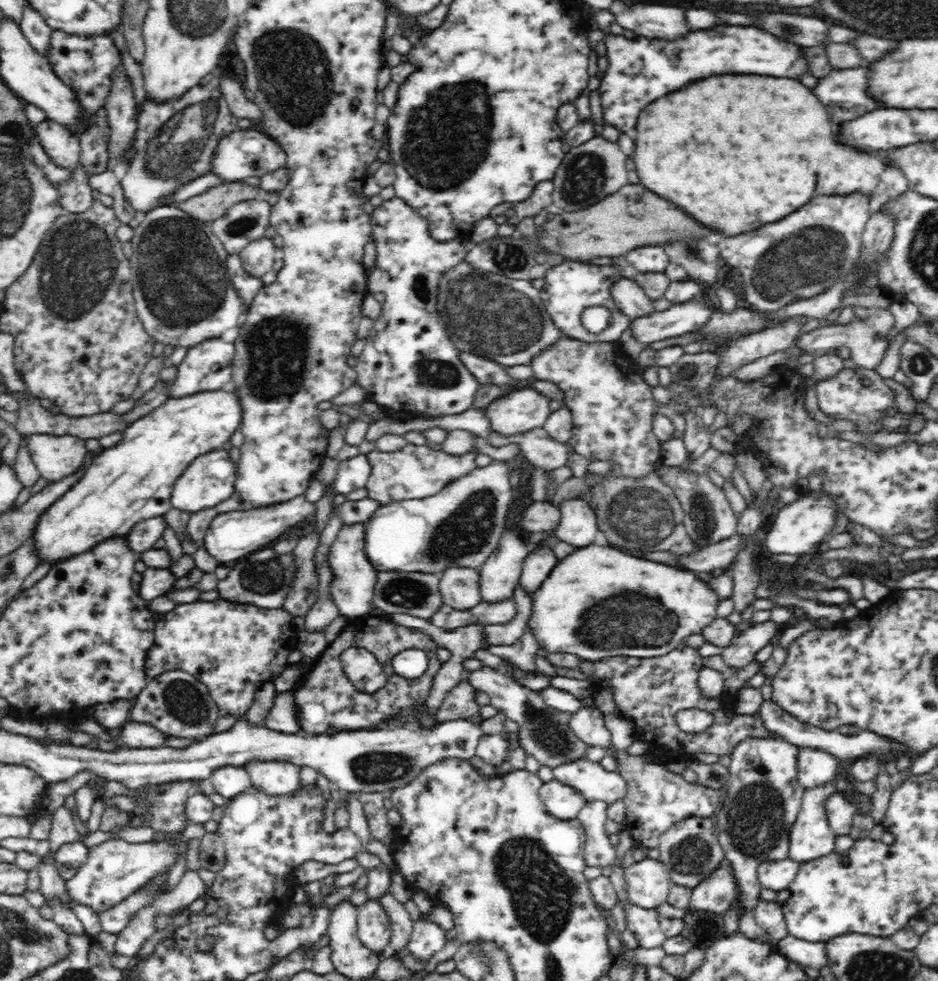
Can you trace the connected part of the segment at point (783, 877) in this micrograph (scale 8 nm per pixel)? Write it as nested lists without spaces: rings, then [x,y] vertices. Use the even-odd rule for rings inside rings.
[[[788,856],[759,860],[756,865],[759,883],[762,887],[772,889],[775,892],[784,888],[795,875],[798,863],[798,861],[792,860]]]

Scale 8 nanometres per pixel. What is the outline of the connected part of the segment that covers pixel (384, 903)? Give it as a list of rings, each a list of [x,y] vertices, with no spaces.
[[[380,893],[374,899],[387,914],[391,926],[391,937],[383,955],[398,957],[404,953],[405,944],[412,932],[414,921],[408,916],[408,911],[403,907],[403,904],[394,899],[391,893]]]

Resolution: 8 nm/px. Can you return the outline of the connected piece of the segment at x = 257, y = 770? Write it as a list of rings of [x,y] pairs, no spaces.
[[[252,757],[247,760],[243,766],[248,771],[251,783],[256,785],[258,789],[264,789],[266,793],[285,793],[297,787],[302,777],[302,769],[288,761],[276,759],[264,759],[264,757]]]

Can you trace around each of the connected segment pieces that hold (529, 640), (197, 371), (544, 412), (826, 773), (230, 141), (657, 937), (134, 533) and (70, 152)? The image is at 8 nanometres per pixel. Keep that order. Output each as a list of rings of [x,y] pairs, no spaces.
[[[526,628],[524,634],[520,636],[517,642],[512,644],[498,644],[498,646],[488,647],[489,651],[496,654],[512,664],[520,672],[530,672],[531,674],[541,674],[536,665],[538,660],[538,645],[536,640],[530,635],[530,631]]]
[[[220,336],[204,337],[201,341],[186,347],[186,356],[177,367],[178,373],[174,383],[168,385],[170,397],[186,396],[200,391],[213,391],[230,384],[231,360],[233,359],[234,343],[226,342]]]
[[[530,387],[514,388],[514,390],[508,390],[508,394],[501,392],[483,409],[494,434],[510,438],[510,436],[520,436],[520,434],[526,434],[534,428],[542,427],[546,417],[550,414],[550,406],[548,405],[550,399]]]
[[[810,745],[797,746],[797,777],[804,788],[812,788],[824,781],[837,778],[838,755]]]
[[[251,127],[247,130],[236,130],[224,136],[218,144],[212,171],[218,171],[228,182],[228,180],[238,180],[243,176],[256,175],[259,177],[262,173],[286,168],[286,164],[287,153],[282,149],[282,146],[258,127]]]
[[[630,903],[628,908],[627,928],[633,933],[639,946],[652,948],[662,946],[667,939],[659,925],[656,909],[644,909]]]
[[[154,517],[135,524],[123,536],[123,543],[130,552],[141,554],[152,549],[158,538],[162,537],[165,525],[161,517]]]
[[[47,118],[35,125],[35,133],[41,148],[54,164],[68,169],[79,162],[79,138],[65,124]]]

